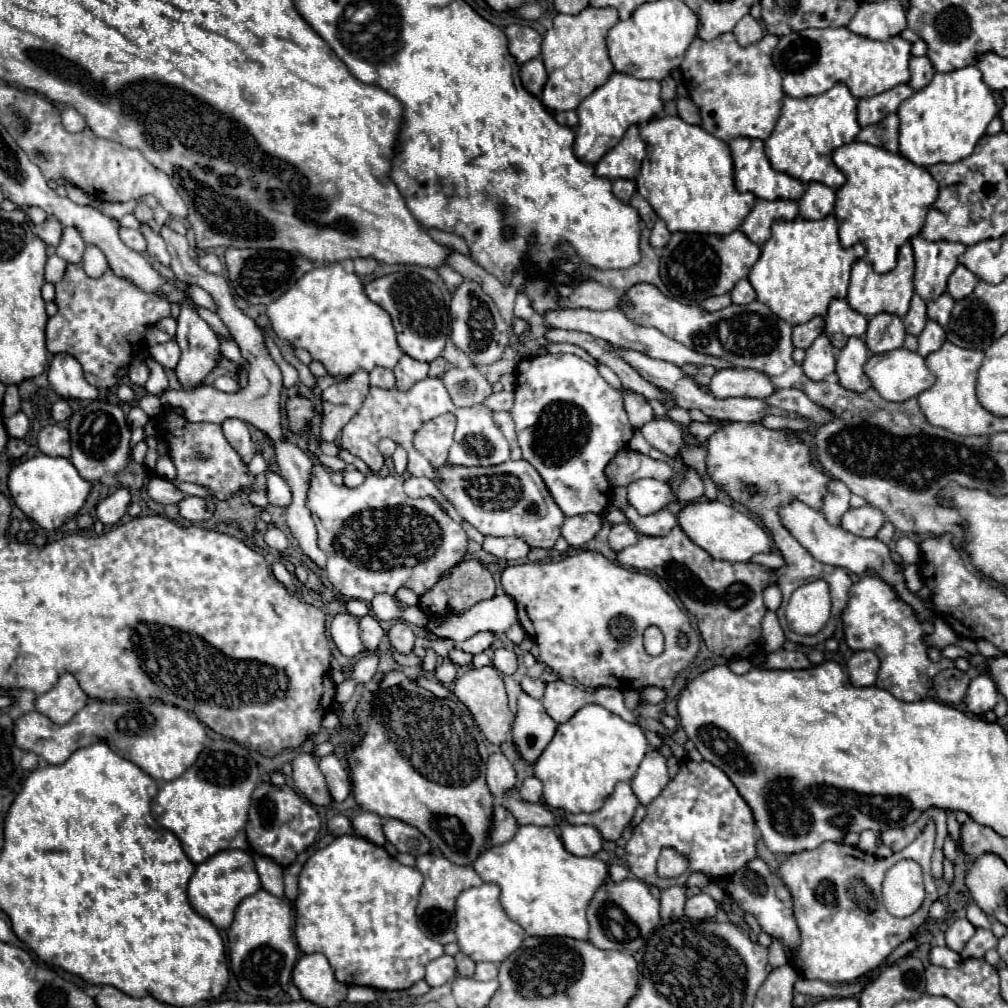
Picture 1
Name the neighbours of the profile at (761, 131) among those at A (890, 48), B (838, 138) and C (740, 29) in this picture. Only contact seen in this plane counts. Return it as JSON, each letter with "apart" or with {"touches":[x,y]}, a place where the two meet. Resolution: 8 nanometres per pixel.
{"A":{"touches":[776,68]},"B":{"touches":[778,118]},"C":{"touches":[749,44]}}

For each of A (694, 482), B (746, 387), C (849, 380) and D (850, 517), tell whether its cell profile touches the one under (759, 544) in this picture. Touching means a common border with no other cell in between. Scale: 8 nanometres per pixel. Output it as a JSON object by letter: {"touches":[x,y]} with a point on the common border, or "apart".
{"A":{"touches":[687,502]},"B":"apart","C":"apart","D":"apart"}

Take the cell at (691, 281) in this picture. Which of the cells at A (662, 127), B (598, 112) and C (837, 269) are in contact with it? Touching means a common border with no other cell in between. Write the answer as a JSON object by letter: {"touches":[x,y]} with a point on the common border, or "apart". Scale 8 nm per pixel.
{"A":{"touches":[706,233]},"B":"apart","C":{"touches":[755,262]}}

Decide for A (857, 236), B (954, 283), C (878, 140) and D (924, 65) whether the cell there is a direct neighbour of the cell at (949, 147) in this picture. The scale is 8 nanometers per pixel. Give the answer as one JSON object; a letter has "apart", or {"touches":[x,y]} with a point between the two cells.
{"A":{"touches":[910,160]},"B":"apart","C":{"touches":[898,131]},"D":{"touches":[927,84]}}

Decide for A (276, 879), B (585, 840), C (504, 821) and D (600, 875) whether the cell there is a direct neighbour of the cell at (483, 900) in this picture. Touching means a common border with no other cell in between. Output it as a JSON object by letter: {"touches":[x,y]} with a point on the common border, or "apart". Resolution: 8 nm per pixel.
{"A":"apart","B":"apart","C":"apart","D":{"touches":[504,909]}}

